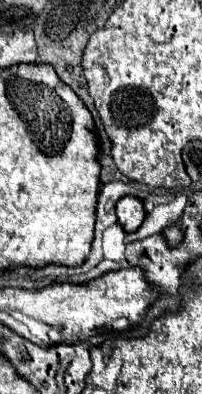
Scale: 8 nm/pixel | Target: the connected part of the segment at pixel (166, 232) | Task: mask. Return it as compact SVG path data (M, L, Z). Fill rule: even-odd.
M171 223L169 227L163 229L163 237L165 237L167 245L179 245L183 241L183 237L185 237L185 231L177 223Z

